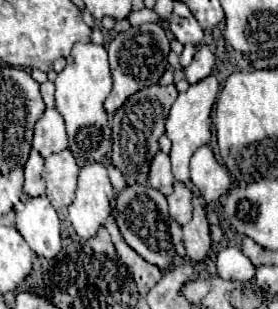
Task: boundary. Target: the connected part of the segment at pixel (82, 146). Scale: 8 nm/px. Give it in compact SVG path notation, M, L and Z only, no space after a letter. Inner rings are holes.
M75 43L67 67L55 79L55 103L57 111L65 119L69 151L79 163L103 161L111 149L111 127L103 101L111 91L111 73L107 61L107 49L95 43Z

